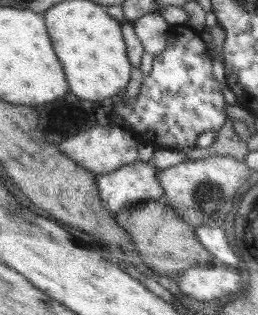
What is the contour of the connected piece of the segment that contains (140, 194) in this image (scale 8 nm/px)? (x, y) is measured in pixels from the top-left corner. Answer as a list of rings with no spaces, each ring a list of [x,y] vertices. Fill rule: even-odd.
[[[135,161],[130,165],[115,169],[113,172],[97,174],[95,182],[103,207],[115,215],[126,208],[135,207],[137,203],[164,200],[163,187],[157,180],[159,170],[162,169],[148,162]]]

